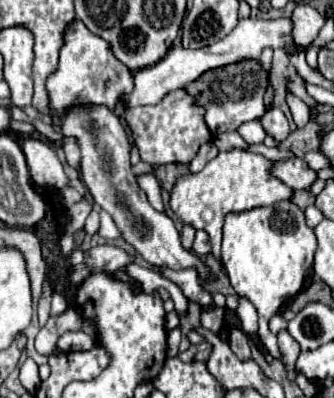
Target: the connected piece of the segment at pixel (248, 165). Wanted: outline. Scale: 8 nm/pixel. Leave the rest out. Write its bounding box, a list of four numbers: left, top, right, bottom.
[170,150,292,258]

